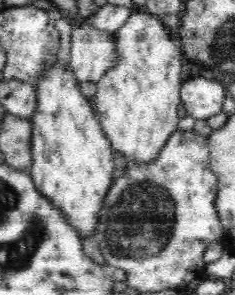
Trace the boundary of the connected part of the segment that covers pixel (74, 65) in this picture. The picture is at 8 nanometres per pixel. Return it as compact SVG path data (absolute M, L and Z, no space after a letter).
M83 24L72 30L69 65L78 81L97 83L113 66L117 60L113 35Z

